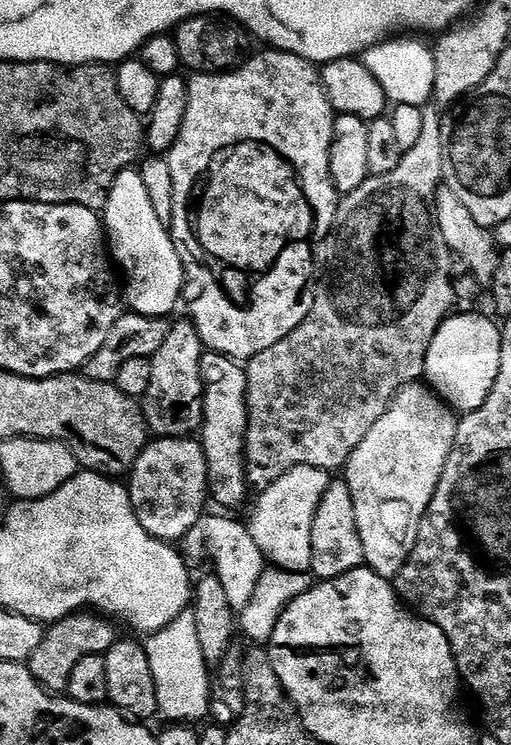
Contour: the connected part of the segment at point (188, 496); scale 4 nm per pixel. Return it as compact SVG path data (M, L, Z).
M161 436L153 439L142 450L142 454L134 462L130 473L132 484L127 485L128 497L134 506L134 514L138 514L138 522L156 540L177 542L188 531L195 529L205 515L204 503L209 503L208 467L206 454L199 439L183 436L182 438L166 438Z

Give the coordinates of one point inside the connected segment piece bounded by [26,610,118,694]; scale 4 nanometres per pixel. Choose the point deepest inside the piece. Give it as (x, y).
(85, 633)

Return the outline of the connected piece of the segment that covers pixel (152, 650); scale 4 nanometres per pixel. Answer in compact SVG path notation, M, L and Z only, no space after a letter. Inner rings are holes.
M191 610L182 613L170 626L151 633L144 644L146 654L150 658L150 670L154 670L154 682L158 694L159 715L165 716L168 722L196 722L203 716L207 717L212 702L213 677L208 677L210 665L202 658L202 649L198 647L198 626L194 626L194 614Z

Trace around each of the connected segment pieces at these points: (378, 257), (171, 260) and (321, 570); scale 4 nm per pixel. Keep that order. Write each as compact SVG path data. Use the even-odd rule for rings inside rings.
M425 111L422 122L422 134L418 137L418 143L410 146L410 150L404 153L398 162L398 167L390 174L381 176L369 175L367 182L358 186L358 190L347 193L336 205L336 221L332 227L332 233L322 245L322 260L328 265L323 265L322 275L319 277L316 293L314 294L314 306L310 306L310 314L302 318L302 322L282 342L274 342L270 350L262 350L254 359L247 361L244 373L246 374L246 406L248 407L248 425L244 435L244 475L247 483L256 487L256 490L269 488L282 474L286 474L294 466L318 466L335 470L343 469L348 463L350 454L358 450L358 445L370 429L377 424L378 418L386 414L388 403L400 391L409 384L417 383L424 375L426 366L426 354L430 350L430 342L434 342L434 334L444 325L450 313L453 311L456 299L454 298L454 271L452 263L454 257L446 246L446 238L442 238L442 230L438 230L436 221L436 191L442 186L444 178L444 163L442 162L442 134L444 124L439 111Z
M135 167L118 174L114 186L108 191L108 205L102 213L102 223L110 237L111 259L122 273L122 292L127 307L143 316L171 317L184 294L182 258L171 231L158 222L150 194L146 194L146 182L142 182Z
M333 479L328 485L322 502L314 514L314 526L310 530L312 567L310 572L317 581L337 580L350 570L365 567L362 550L362 534L358 534L358 518L354 518L354 498L350 494L347 479Z

